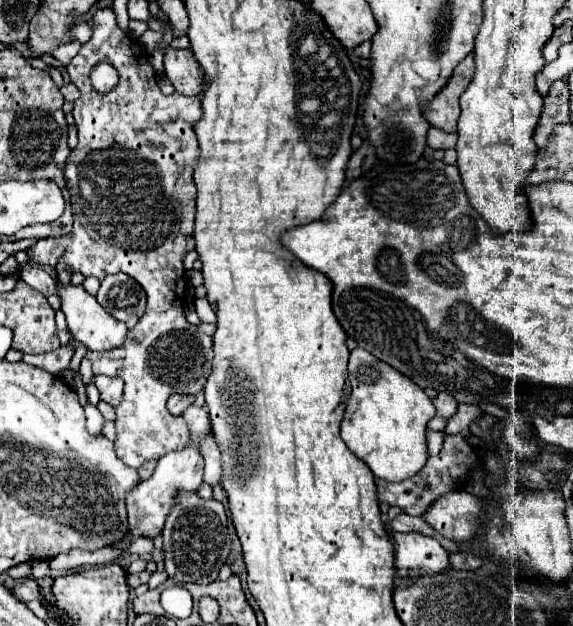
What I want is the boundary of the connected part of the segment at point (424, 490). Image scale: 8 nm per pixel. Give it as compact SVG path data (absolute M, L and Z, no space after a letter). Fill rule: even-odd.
M445 434L443 448L437 456L427 458L423 470L419 470L415 476L403 480L403 482L385 482L377 480L377 498L381 502L387 502L389 506L399 506L411 516L423 516L427 508L445 492L463 488L467 482L467 476L473 468L473 448L461 434Z

